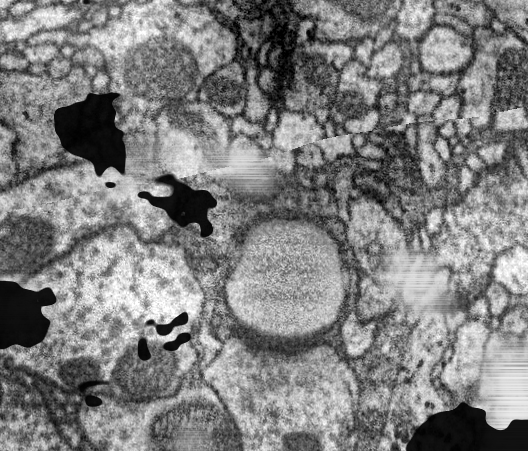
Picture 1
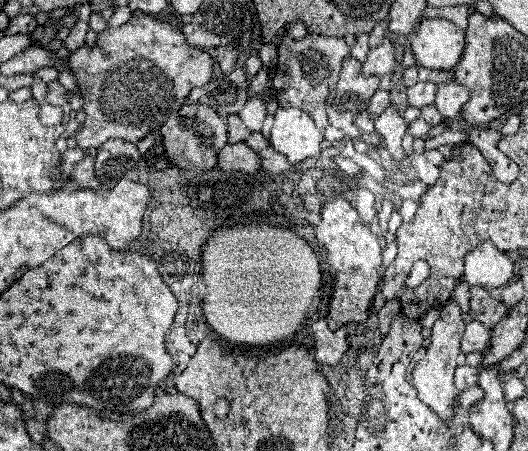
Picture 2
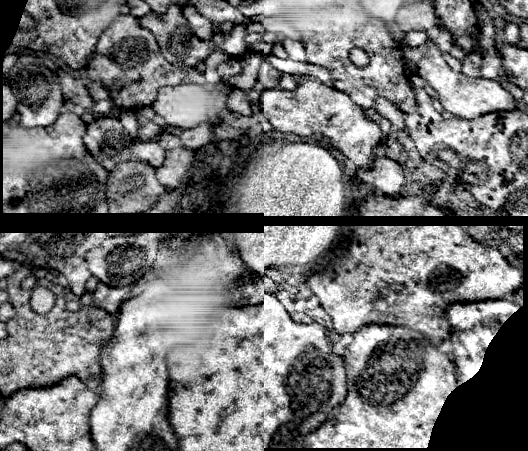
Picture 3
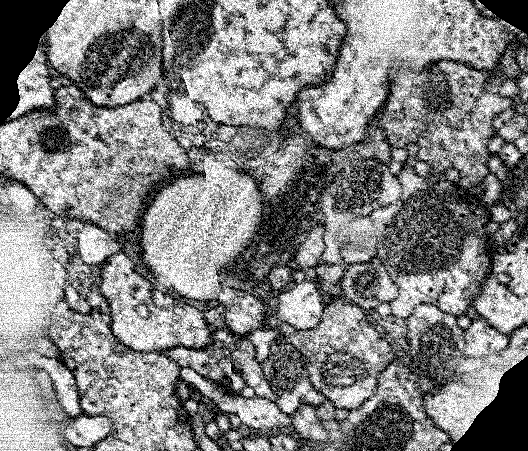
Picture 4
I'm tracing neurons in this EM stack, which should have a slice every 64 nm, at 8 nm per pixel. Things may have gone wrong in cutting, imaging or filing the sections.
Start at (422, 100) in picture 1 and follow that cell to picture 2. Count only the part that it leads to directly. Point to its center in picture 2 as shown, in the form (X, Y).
(423, 95)

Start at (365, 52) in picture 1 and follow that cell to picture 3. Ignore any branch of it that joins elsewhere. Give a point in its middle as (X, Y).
(139, 7)

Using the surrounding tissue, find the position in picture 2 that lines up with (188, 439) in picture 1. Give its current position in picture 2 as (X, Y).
(165, 447)

